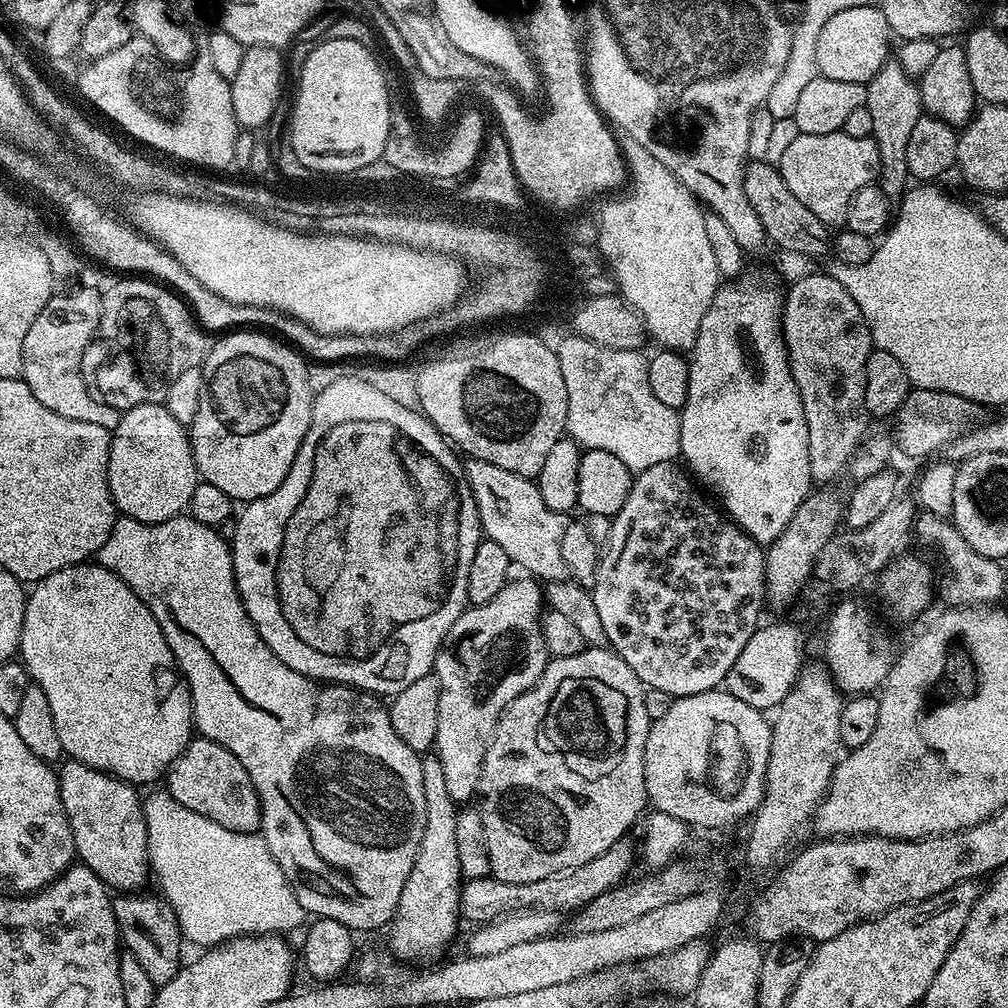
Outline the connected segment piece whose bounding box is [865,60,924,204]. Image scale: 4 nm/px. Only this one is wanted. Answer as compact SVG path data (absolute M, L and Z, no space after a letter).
M895 60L884 64L868 85L867 102L865 107L873 120L872 138L878 146L880 175L878 183L889 201L897 203L907 191L910 177L906 166L907 140L910 139L911 131L923 115L920 87L913 77L905 74L899 63Z

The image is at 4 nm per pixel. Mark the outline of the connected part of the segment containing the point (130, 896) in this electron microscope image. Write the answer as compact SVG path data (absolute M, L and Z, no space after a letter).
M133 890L112 896L114 922L120 931L120 943L146 969L150 982L157 986L170 982L182 967L180 960L180 923L163 895L151 896L148 890Z

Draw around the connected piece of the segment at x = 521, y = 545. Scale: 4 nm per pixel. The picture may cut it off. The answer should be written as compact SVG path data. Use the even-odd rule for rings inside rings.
M474 459L464 464L464 473L474 494L483 535L498 542L513 565L517 569L525 568L529 577L540 582L568 580L566 558L562 558L562 534L566 534L569 517L550 510L546 502L542 502L535 479L510 474L510 470L502 470L502 466Z

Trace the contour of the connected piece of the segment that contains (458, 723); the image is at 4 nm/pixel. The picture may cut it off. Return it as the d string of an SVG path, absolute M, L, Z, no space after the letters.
M523 578L524 580L509 579L502 590L498 590L498 594L494 594L494 598L488 604L478 604L475 606L465 607L464 612L454 622L454 626L450 626L450 630L446 634L446 638L442 642L442 646L436 655L434 665L434 675L440 683L440 697L438 698L438 734L434 745L434 754L442 762L442 774L446 774L446 787L450 794L450 798L454 798L457 806L464 806L469 803L468 800L477 795L480 790L480 779L482 778L482 762L486 758L486 750L488 744L492 740L492 735L496 732L496 727L500 721L500 716L508 709L508 704L514 702L514 698L518 698L526 690L530 690L538 682L538 678L544 673L545 666L548 665L550 659L548 649L544 646L544 634L542 631L542 617L546 611L545 593L542 591L541 585L535 579Z

